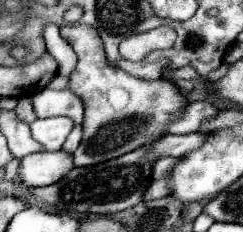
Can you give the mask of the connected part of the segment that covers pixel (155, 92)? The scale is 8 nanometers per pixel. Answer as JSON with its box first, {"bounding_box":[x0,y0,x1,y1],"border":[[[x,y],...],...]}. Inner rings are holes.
{"bounding_box":[61,26,187,168],"border":[[[63,26],[61,36],[73,46],[79,56],[77,70],[71,74],[67,88],[85,104],[83,138],[73,154],[75,168],[113,160],[121,154],[133,152],[135,148],[145,144],[145,140],[161,138],[165,124],[187,104],[185,96],[169,80],[147,82],[137,80],[117,68],[109,68],[103,52],[103,42],[93,26]]]}

